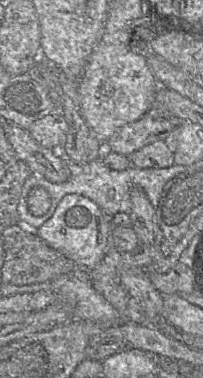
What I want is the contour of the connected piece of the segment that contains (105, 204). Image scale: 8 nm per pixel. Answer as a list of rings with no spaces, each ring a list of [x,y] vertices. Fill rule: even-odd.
[[[101,159],[93,160],[86,164],[70,161],[70,178],[63,183],[53,183],[39,173],[31,173],[23,185],[21,197],[17,211],[19,215],[19,225],[24,225],[28,229],[37,231],[47,220],[49,220],[58,206],[61,199],[67,194],[80,194],[93,200],[102,211],[113,216],[116,213],[130,214],[132,211],[131,191],[134,187],[140,187],[146,193],[150,203],[156,207],[165,184],[173,177],[184,170],[185,166],[174,164],[168,168],[137,168],[130,166],[125,170],[113,170]],[[36,186],[46,189],[50,195],[51,205],[46,214],[34,216],[28,209],[27,196],[30,190]]]

